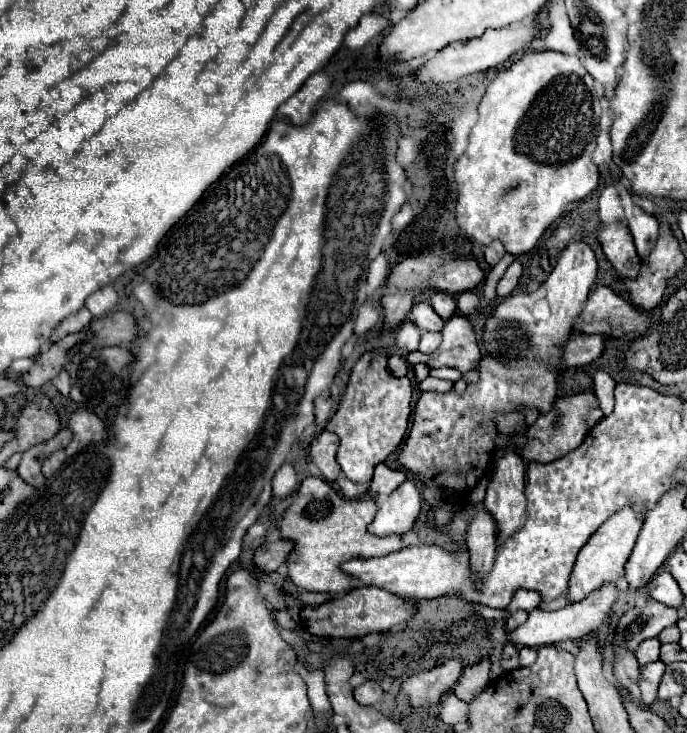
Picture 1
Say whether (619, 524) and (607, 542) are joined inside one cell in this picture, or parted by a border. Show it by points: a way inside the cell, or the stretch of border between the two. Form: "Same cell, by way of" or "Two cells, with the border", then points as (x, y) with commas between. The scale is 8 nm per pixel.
Same cell, by way of (615, 537)

